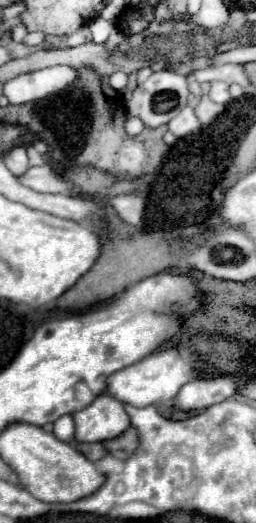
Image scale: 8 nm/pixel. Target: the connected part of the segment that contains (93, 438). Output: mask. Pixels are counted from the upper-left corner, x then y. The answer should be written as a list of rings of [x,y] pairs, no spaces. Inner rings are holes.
[[[102,393],[92,405],[72,415],[76,423],[76,441],[96,443],[118,437],[130,427],[130,419],[124,411],[124,403],[116,397]]]

